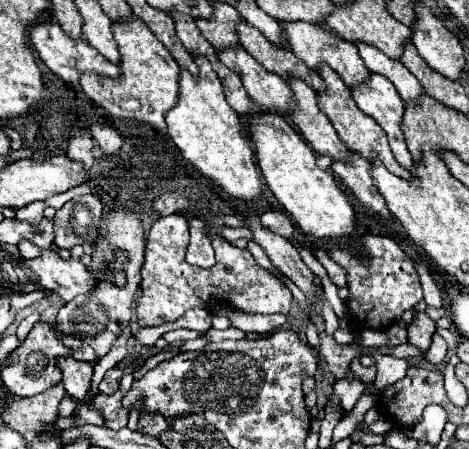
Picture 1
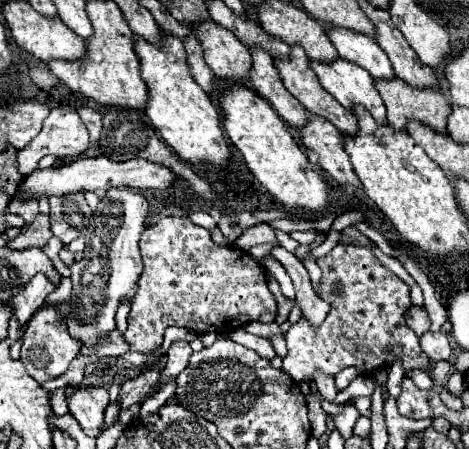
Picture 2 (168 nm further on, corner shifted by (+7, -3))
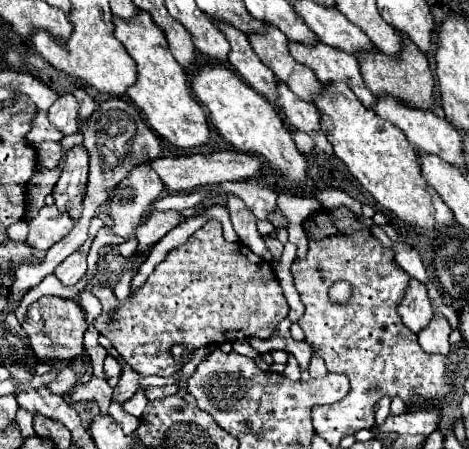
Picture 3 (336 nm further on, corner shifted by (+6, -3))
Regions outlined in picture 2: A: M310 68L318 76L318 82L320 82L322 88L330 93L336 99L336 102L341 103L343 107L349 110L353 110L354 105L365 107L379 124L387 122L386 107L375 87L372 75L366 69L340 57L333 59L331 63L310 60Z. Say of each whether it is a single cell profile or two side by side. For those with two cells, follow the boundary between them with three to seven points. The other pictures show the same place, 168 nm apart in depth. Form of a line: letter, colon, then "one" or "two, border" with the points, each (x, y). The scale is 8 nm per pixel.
A: one

